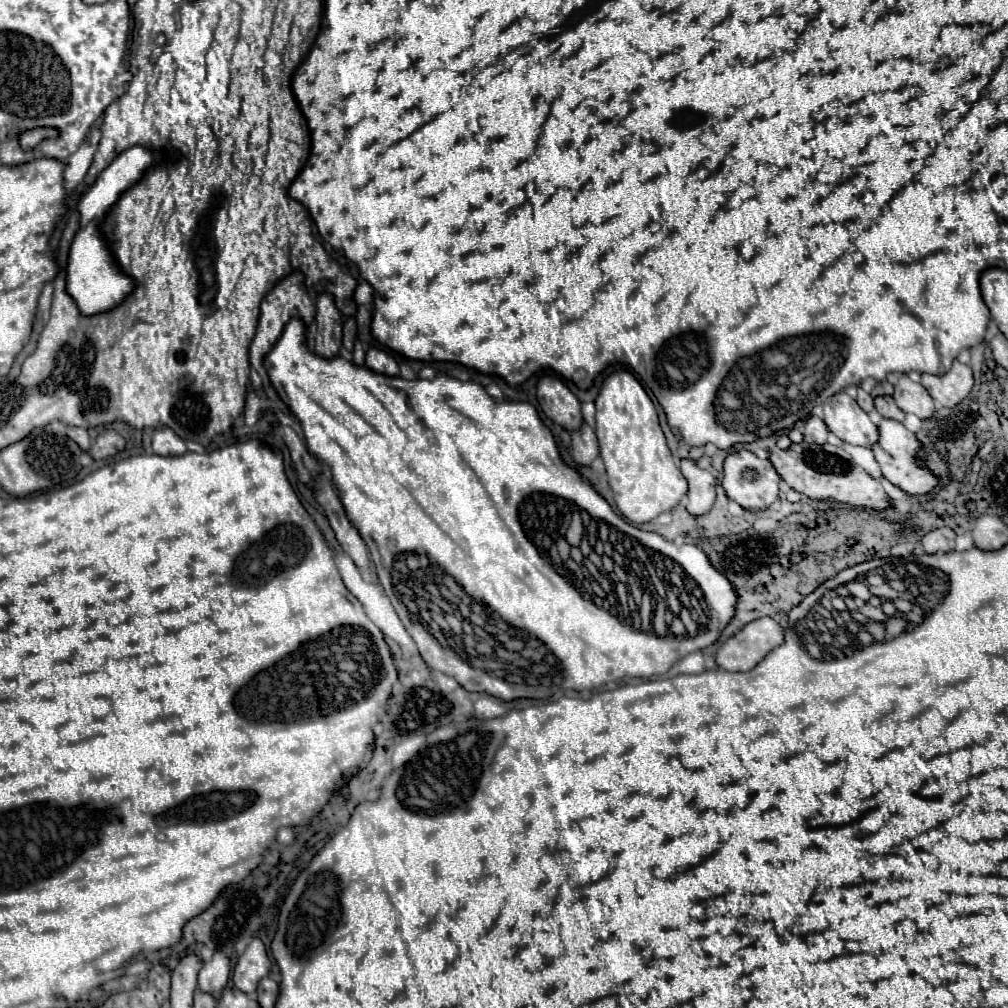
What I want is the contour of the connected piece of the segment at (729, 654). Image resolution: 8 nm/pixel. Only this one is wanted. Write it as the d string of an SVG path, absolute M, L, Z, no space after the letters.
M761 617L721 643L715 661L727 671L749 671L781 643L783 629L771 617Z

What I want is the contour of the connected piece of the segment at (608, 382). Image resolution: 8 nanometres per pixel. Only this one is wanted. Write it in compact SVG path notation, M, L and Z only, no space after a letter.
M629 371L611 373L603 381L599 397L595 399L595 407L595 433L617 509L631 523L647 523L661 513L675 509L685 497L687 483L667 447L665 435L659 427L657 409L641 383Z

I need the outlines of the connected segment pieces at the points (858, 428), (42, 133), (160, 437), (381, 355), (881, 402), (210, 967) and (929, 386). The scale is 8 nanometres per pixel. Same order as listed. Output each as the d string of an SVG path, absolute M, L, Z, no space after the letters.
M837 393L823 403L825 423L841 441L859 447L873 447L879 439L877 425L847 393Z
M35 127L35 129L27 129L19 135L19 145L23 145L23 151L33 151L43 139L49 137L57 137L59 131L55 127Z
M169 427L153 431L153 453L157 455L185 455L187 445Z
M369 349L367 357L365 357L365 365L371 371L377 371L377 373L385 373L385 375L391 375L391 377L399 375L397 361L389 353L385 353L383 349Z
M875 397L875 409L883 415L883 417L889 417L889 419L895 419L895 421L903 421L905 419L905 413L895 405L895 401L891 397Z
M215 951L215 955L203 963L199 971L199 989L207 993L221 993L227 985L231 973L231 961L227 955L221 955L221 951Z
M955 361L951 371L947 371L941 377L923 373L921 385L929 391L929 395L939 407L955 407L973 389L973 371L969 365Z

